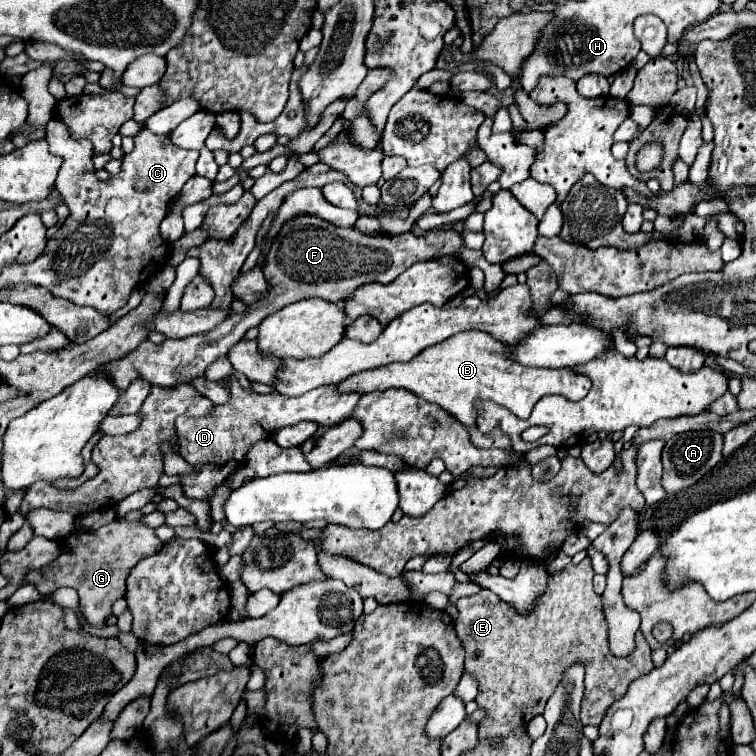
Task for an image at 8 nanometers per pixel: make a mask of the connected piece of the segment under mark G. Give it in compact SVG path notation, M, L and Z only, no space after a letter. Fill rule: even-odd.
M115 521L91 533L73 533L71 537L61 541L61 557L51 561L49 565L29 571L25 583L33 583L41 595L51 595L59 587L73 587L79 591L81 611L93 627L103 627L105 619L111 615L111 605L115 599L123 597L125 593L125 579L133 565L157 553L161 549L161 541L157 539L155 531L145 527L143 523L127 523Z

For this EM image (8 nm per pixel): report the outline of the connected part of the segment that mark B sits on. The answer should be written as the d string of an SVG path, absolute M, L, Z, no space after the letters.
M459 333L455 337L449 337L447 341L439 345L431 345L429 349L423 349L417 357L413 357L407 363L391 363L387 367L379 367L375 371L363 371L357 373L337 385L339 393L371 393L371 391L385 391L385 389L407 389L415 393L417 397L437 403L445 411L457 417L471 432L470 440L478 448L499 448L508 453L513 453L510 440L505 434L492 434L484 436L478 434L475 424L475 399L489 399L489 401L501 401L503 393L503 407L507 407L512 413L521 419L527 419L532 412L535 403L549 393L561 393L567 399L583 399L587 391L591 389L591 381L583 375L575 375L571 369L527 369L523 365L515 365L515 361L507 361L503 357L503 345L501 341L495 341L493 337L487 337L487 333Z

